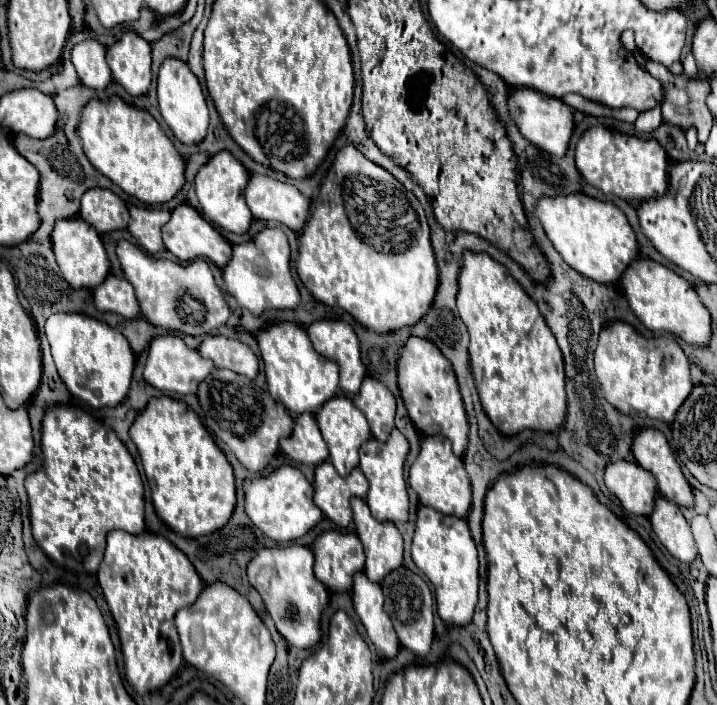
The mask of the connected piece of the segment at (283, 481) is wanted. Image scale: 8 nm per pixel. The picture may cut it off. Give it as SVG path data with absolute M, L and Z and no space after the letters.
M282 465L266 477L244 479L244 495L246 495L244 507L250 521L258 529L262 529L264 535L278 543L294 541L306 535L322 519L322 511L314 503L314 487L298 469L290 465Z

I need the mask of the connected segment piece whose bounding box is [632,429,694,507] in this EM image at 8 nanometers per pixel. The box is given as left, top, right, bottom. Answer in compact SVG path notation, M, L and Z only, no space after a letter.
M658 429L640 431L632 441L632 453L636 463L656 477L658 489L668 501L680 507L694 505L692 489L688 481L684 479L682 469L678 461L674 459L662 431Z

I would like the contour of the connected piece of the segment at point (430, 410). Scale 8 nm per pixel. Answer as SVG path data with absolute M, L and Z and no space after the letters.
M408 337L408 341L400 347L398 387L416 429L422 435L442 433L444 437L450 439L452 451L458 457L462 457L468 443L468 419L466 419L464 403L458 391L452 365L448 363L448 359L444 359L442 351L430 339Z

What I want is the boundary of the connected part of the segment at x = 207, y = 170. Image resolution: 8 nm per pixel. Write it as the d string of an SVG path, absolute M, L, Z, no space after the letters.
M220 151L216 155L212 155L196 173L194 185L196 185L196 195L200 201L200 207L204 211L204 215L218 227L232 231L232 233L246 233L252 221L252 213L244 201L244 187L248 183L250 173L242 167L240 161L236 161L232 157L230 151Z

